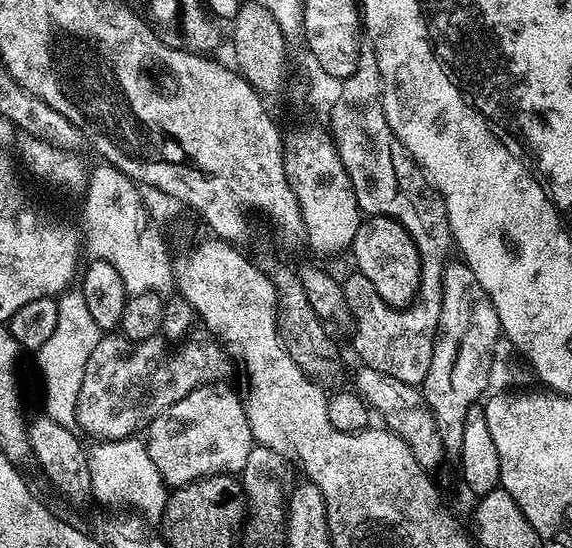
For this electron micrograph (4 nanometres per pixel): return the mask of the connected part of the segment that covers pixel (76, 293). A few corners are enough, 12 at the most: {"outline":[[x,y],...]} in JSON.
{"outline":[[78,289],[58,295],[37,351],[46,417],[75,430],[77,392],[101,332]]}

